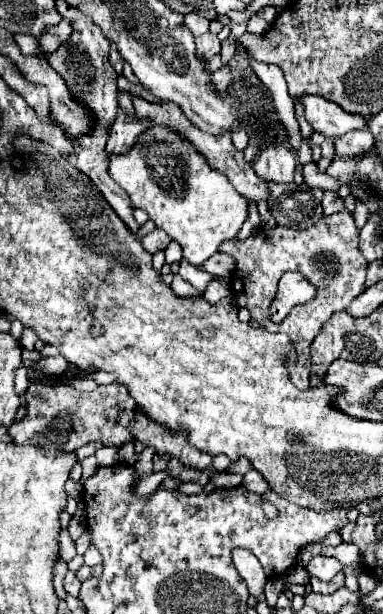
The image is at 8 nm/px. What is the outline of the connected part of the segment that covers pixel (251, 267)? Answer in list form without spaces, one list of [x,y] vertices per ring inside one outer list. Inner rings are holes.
[[[336,212],[330,216],[322,216],[314,226],[306,228],[306,230],[292,230],[292,228],[284,228],[284,226],[276,226],[272,230],[258,230],[258,234],[254,232],[250,238],[246,240],[226,240],[220,250],[232,254],[236,258],[236,302],[238,306],[248,308],[252,320],[256,320],[262,328],[268,328],[270,332],[286,332],[294,350],[296,350],[296,364],[290,366],[290,380],[300,388],[308,388],[308,376],[310,376],[310,344],[316,338],[316,334],[320,332],[320,328],[326,324],[326,320],[338,312],[344,310],[362,290],[364,290],[364,280],[366,280],[366,260],[362,256],[362,252],[358,250],[358,230],[354,226],[354,218],[352,214],[346,212]],[[286,270],[294,270],[304,274],[316,288],[318,294],[314,300],[302,304],[302,306],[294,306],[290,310],[290,314],[286,316],[284,322],[280,324],[272,324],[268,318],[268,306],[276,294],[278,288],[278,280]]]

